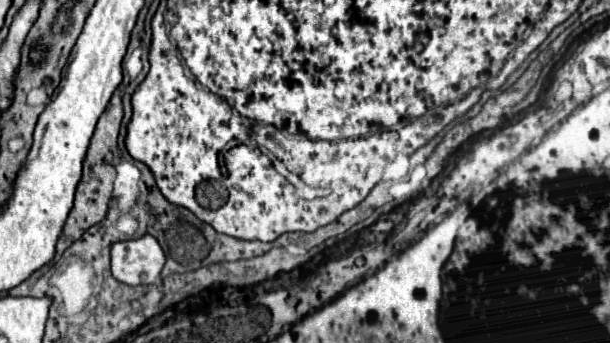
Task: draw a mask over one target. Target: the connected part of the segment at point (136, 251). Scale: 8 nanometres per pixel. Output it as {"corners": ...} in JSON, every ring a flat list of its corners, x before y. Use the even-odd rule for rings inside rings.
{"corners":[[152,235,112,245,112,275,132,287,156,283,164,261,164,251]]}

